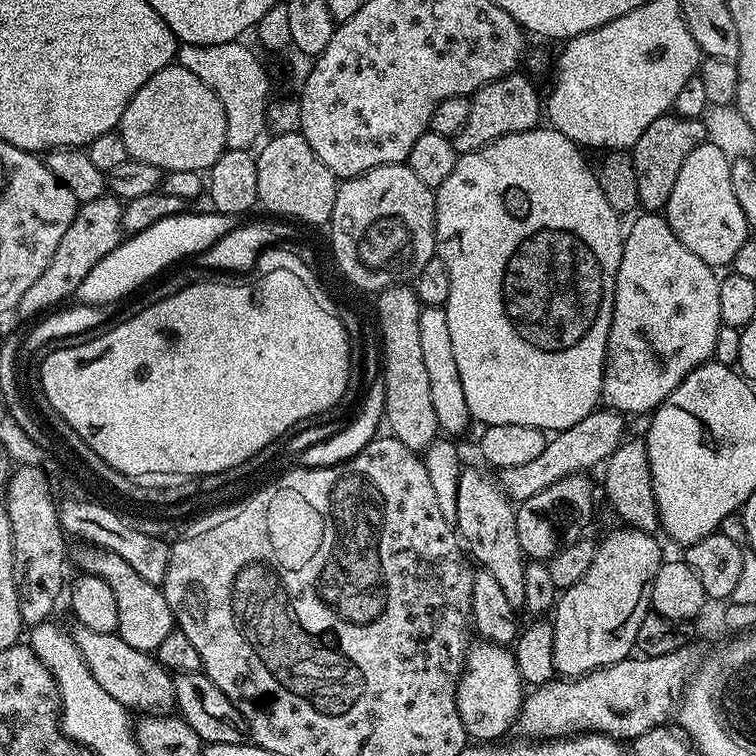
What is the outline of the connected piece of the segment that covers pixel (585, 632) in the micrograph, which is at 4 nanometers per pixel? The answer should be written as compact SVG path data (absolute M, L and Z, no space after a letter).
M628 526L625 532L612 532L603 541L599 541L594 562L590 562L590 570L582 574L582 578L574 586L563 589L559 593L551 617L553 628L553 666L564 678L575 678L596 672L611 664L617 664L633 655L632 647L640 640L640 630L644 627L652 606L652 587L654 574L658 574L662 563L660 544L655 535L638 532Z

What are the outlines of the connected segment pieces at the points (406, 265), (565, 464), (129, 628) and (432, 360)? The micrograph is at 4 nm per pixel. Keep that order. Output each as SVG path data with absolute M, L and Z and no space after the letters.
M407 163L387 164L386 166L378 166L374 170L364 172L360 176L355 176L349 180L343 181L336 189L336 198L334 200L334 210L332 211L332 233L335 239L336 254L340 258L340 264L343 264L345 272L356 280L360 290L369 293L372 289L378 288L381 292L386 288L394 288L397 286L407 285L409 282L415 281L418 274L422 274L422 266L426 266L426 262L430 262L432 257L437 255L436 251L436 194L433 189L426 186L426 182L421 182L414 174L414 170L410 170Z
M607 406L597 407L595 412L586 414L582 422L574 422L574 426L563 428L549 439L546 450L538 454L526 466L510 466L499 473L498 483L513 501L519 502L526 498L534 498L534 494L542 494L546 486L554 486L567 476L578 476L591 473L591 468L599 469L618 450L618 446L626 439L624 433L625 417L613 412Z
M91 546L81 547L80 564L89 576L97 576L114 590L114 598L118 602L118 634L134 650L155 653L158 646L162 646L166 634L174 631L172 611L166 602L163 591L157 585L146 582L135 570L131 569L122 558L118 558L113 552L106 552L102 548Z
M421 307L418 318L418 335L422 341L422 362L426 362L426 374L430 374L430 398L434 402L434 414L438 414L440 432L457 438L473 423L470 406L466 406L466 394L462 394L462 378L458 378L458 366L454 362L454 346L450 346L450 322L448 309Z

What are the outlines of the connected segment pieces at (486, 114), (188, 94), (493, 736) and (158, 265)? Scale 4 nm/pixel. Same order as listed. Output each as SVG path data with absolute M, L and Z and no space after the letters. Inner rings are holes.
M520 75L503 76L472 93L470 115L466 118L462 130L458 130L455 136L451 137L454 150L459 155L465 156L506 134L525 132L541 123L542 96L536 93L535 86L526 77Z
M176 62L158 70L158 74L154 74L154 78L150 78L142 86L142 90L134 94L134 98L130 98L130 106L126 106L122 114L118 131L122 142L126 142L126 150L131 159L150 163L164 172L190 170L203 173L214 162L218 162L218 158L228 147L226 110L222 110L218 94L214 94L214 90L210 90L210 86L206 86L206 82L198 78L198 74L190 74L190 70L181 68Z
M476 642L469 647L468 656L464 660L464 673L456 681L456 701L458 714L473 741L496 742L507 737L504 735L510 730L513 731L516 720L520 717L520 708L524 704L525 695L526 684L520 677L515 655L507 647L487 642Z
M185 210L178 215L164 218L149 229L121 241L120 245L110 254L106 254L79 283L79 288L74 293L77 301L92 306L115 305L114 302L122 299L174 262L192 255L192 257L199 256L241 223L241 219L236 215L222 214L215 210L207 211L198 213Z

